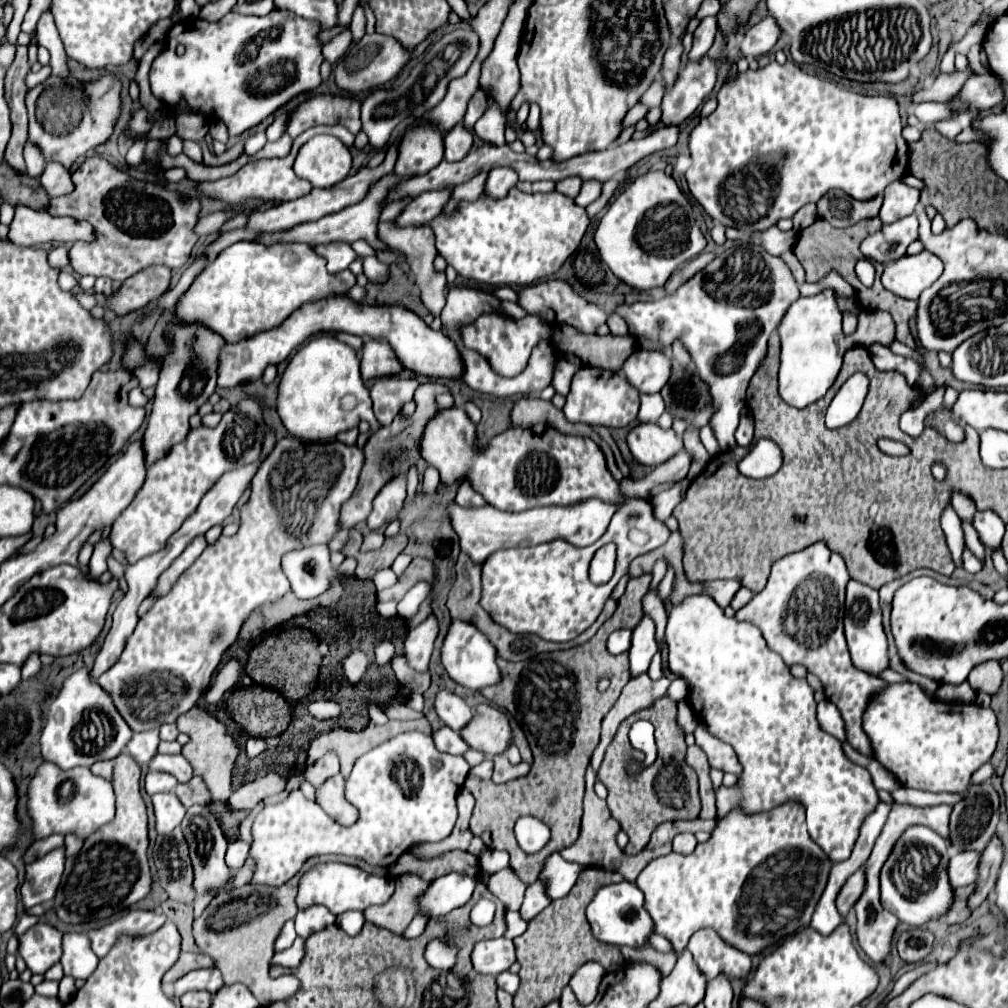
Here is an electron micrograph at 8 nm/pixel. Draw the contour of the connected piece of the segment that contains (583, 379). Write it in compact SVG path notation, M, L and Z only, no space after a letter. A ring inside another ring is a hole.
M582 367L572 379L572 389L564 405L564 415L572 423L580 421L588 425L626 427L638 417L638 409L640 409L640 393L630 383L620 383L620 377L616 377L616 373L596 367Z

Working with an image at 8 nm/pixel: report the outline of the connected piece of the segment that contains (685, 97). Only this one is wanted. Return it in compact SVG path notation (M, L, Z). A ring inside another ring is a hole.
M708 55L702 57L702 61L694 67L690 67L688 63L678 75L674 89L668 89L662 97L662 123L670 127L680 125L684 119L688 119L714 89L716 75L718 61L714 61Z

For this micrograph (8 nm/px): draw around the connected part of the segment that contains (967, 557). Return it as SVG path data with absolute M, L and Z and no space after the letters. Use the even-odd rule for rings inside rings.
M968 547L964 549L964 555L962 555L962 559L964 559L964 569L966 569L968 573L972 573L972 575L974 575L974 573L978 573L978 571L982 569L980 561L978 561L978 559L972 555L972 551L970 551Z

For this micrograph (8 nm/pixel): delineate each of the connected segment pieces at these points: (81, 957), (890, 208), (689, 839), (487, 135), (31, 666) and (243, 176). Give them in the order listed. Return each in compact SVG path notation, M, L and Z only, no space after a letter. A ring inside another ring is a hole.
M66 933L62 947L64 955L60 963L64 967L64 975L88 979L98 965L98 957L90 947L90 939L84 933Z
M902 181L890 183L884 189L884 203L880 209L882 223L894 223L906 215L912 215L918 203L918 195L920 195L918 189L912 189Z
M680 833L680 835L674 837L674 851L676 853L688 855L688 853L692 853L696 849L696 845L698 845L698 841L696 841L696 837L692 833Z
M488 95L488 109L482 115L482 119L474 125L478 137L485 142L496 146L506 144L505 129L506 121L504 121L504 113L500 111L500 107L494 103L492 96Z
M34 655L34 657L30 657L28 659L28 663L22 667L22 679L32 679L34 675L38 675L40 673L40 669L42 669L42 663L40 663L40 659Z
M318 125L318 127L312 127L312 129L304 131L302 135L298 135L298 137L294 139L292 151L290 151L286 157L282 157L282 159L260 159L260 161L254 161L254 163L248 163L248 165L244 165L244 167L242 167L236 175L232 175L232 177L218 179L218 181L212 181L212 183L200 183L196 189L198 189L202 195L212 197L212 199L218 199L218 201L224 201L224 203L228 203L228 205L242 203L242 201L248 201L248 199L264 199L264 201L268 201L268 199L274 199L274 201L292 201L292 199L298 199L298 197L310 193L312 185L294 173L292 167L294 167L296 155L298 155L298 151L300 151L300 147L302 147L310 137L322 135L322 133L338 137L346 147L352 147L352 143L354 143L354 135L352 135L348 129L344 129L342 125L338 125L338 127L336 127L336 125L334 125L334 127Z

